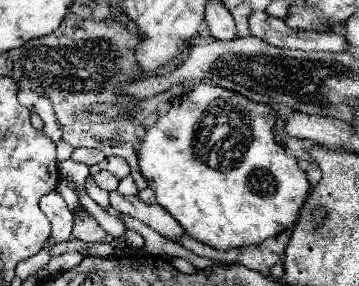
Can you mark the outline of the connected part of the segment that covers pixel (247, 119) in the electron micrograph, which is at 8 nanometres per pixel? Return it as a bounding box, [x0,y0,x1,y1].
[138,83,310,251]

